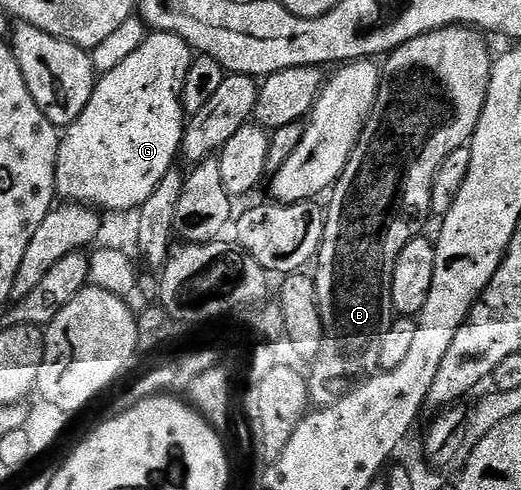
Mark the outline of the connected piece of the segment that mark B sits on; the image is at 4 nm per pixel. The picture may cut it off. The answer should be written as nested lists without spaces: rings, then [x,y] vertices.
[[[446,26],[440,30],[434,30],[428,34],[417,36],[386,55],[382,63],[379,76],[379,91],[367,117],[367,123],[363,131],[359,133],[359,140],[355,144],[355,151],[351,153],[351,159],[345,164],[341,176],[330,191],[331,203],[326,203],[325,217],[323,219],[323,239],[319,245],[319,253],[313,263],[313,277],[315,280],[315,307],[319,310],[321,324],[323,325],[323,343],[319,349],[319,355],[310,363],[311,370],[307,374],[307,387],[311,393],[311,402],[316,407],[332,406],[338,398],[350,394],[360,382],[380,373],[379,361],[381,360],[381,339],[384,338],[387,327],[393,318],[391,308],[391,281],[393,280],[393,268],[397,262],[397,256],[401,256],[401,248],[409,244],[414,238],[424,233],[423,225],[427,218],[432,217],[431,193],[433,192],[433,180],[441,168],[441,164],[457,148],[468,145],[471,137],[475,135],[477,124],[481,120],[481,112],[485,108],[485,100],[491,83],[491,63],[493,54],[487,51],[487,42],[480,31],[470,26]]]

